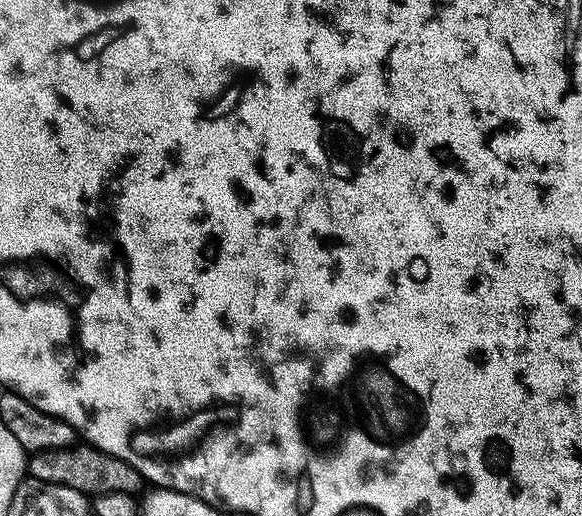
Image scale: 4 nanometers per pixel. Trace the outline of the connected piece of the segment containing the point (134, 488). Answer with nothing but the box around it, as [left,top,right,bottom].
[28,442,143,498]

